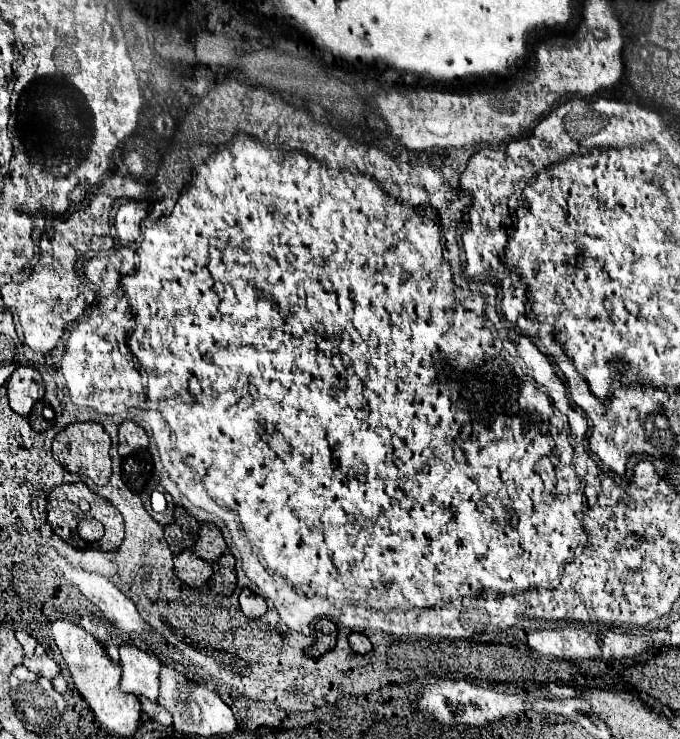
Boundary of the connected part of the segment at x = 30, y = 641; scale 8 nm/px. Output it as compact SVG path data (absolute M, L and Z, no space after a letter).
M17 631L17 633L15 633L15 637L17 637L17 641L21 643L21 647L23 647L25 655L27 655L27 657L33 657L37 641L35 641L35 639L33 639L29 633L25 633L25 631Z

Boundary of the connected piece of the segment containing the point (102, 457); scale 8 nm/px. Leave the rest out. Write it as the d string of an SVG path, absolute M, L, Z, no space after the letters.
M73 423L73 425L67 425L53 439L53 457L55 457L55 461L59 461L69 473L79 473L79 475L91 477L95 485L109 483L109 477L111 477L109 449L111 449L111 439L99 423Z

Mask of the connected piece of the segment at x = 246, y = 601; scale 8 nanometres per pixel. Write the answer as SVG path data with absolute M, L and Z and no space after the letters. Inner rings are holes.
M243 589L241 595L239 595L239 603L241 603L241 609L247 617L261 617L265 615L267 611L267 603L261 595L249 591L249 589Z

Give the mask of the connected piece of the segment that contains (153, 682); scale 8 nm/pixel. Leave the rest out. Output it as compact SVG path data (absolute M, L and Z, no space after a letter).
M121 645L121 691L133 695L145 695L157 699L159 695L159 669L161 663L153 653L147 653L135 645Z

